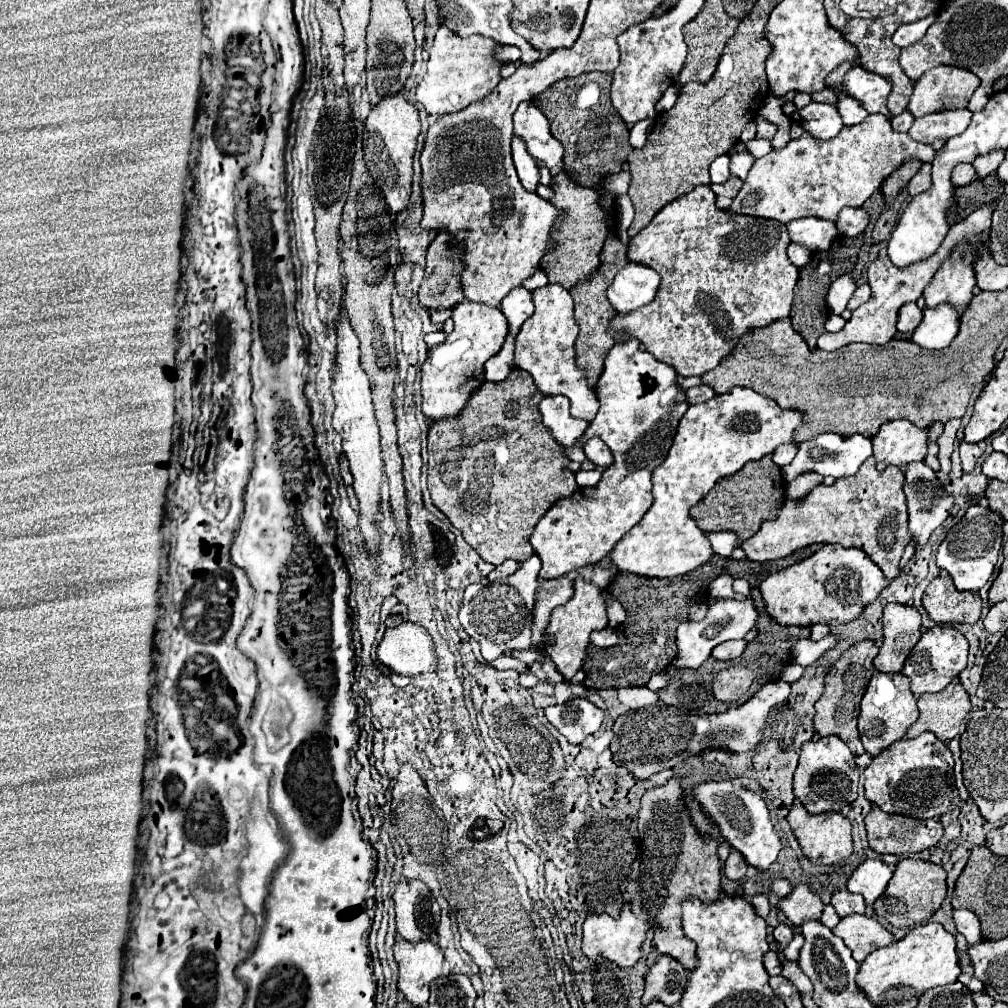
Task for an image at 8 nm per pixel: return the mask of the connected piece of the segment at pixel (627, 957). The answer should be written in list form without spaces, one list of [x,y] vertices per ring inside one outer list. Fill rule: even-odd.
[[[627,906],[623,908],[623,914],[619,920],[613,920],[613,918],[601,916],[601,914],[589,914],[583,924],[583,952],[593,962],[597,962],[597,958],[607,958],[609,962],[615,962],[621,968],[631,968],[641,956],[639,946],[645,940],[645,932],[649,928],[653,928],[653,926],[649,922],[637,920]]]

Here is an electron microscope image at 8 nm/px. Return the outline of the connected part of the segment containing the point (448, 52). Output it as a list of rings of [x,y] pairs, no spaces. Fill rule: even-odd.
[[[441,24],[429,52],[427,74],[417,86],[417,102],[421,102],[429,114],[451,114],[467,108],[473,102],[483,100],[495,90],[501,80],[503,62],[497,60],[499,46],[501,44],[493,38],[481,34],[471,34],[463,38],[457,32],[451,32],[445,24]]]

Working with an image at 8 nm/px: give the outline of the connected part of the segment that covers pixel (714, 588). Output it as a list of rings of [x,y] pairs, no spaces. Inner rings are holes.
[[[717,576],[711,584],[709,584],[709,594],[716,598],[737,598],[743,600],[744,596],[734,592],[732,588],[733,576]]]

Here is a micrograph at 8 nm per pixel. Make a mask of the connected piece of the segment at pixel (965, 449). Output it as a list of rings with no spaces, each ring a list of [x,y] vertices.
[[[961,442],[959,452],[961,452],[961,466],[963,466],[965,474],[975,468],[979,456],[983,454],[983,450],[977,444],[969,444],[969,442]]]

